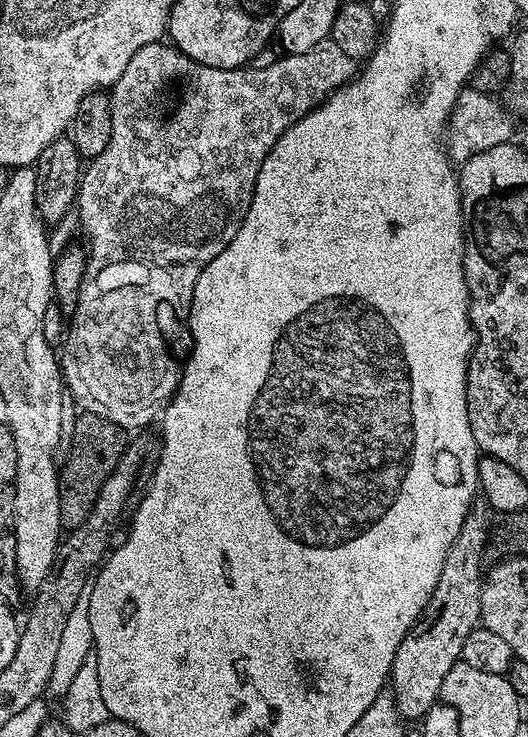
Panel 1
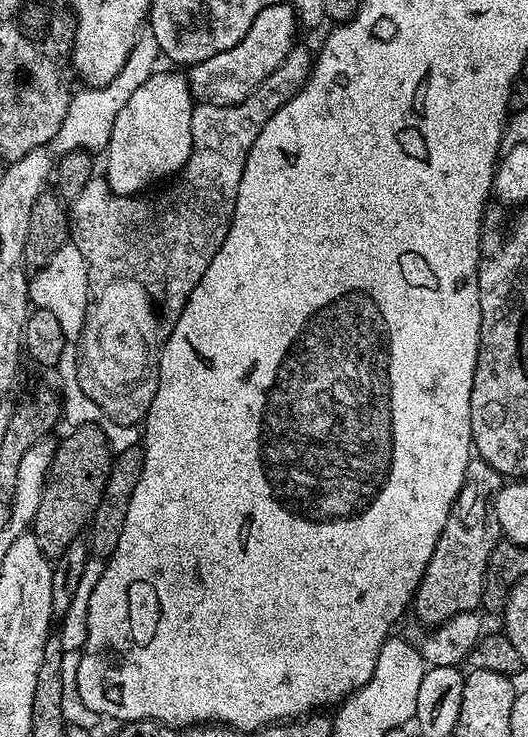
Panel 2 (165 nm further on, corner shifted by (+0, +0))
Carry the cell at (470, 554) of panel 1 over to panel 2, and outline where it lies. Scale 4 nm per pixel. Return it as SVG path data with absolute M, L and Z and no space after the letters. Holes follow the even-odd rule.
M484 460L468 461L464 485L446 518L446 526L442 526L438 546L434 546L434 554L430 554L430 562L414 597L414 612L416 608L417 618L427 626L445 624L454 614L474 612L481 607L490 554L502 539L498 514L494 514L494 498L501 483L500 473Z

